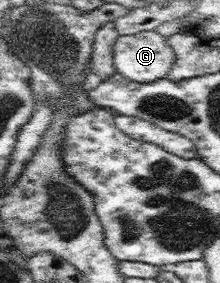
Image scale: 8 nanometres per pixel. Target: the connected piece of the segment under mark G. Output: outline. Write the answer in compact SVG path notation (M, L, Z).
M141 31L136 34L118 36L113 49L113 66L120 73L119 78L149 84L167 77L175 60L174 50L168 45L167 38L154 32Z

